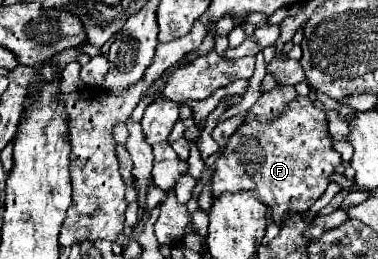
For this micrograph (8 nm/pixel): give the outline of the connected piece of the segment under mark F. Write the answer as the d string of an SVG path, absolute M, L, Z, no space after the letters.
M297 97L285 109L281 119L273 119L269 127L261 127L259 123L241 123L239 129L233 133L231 141L223 149L221 157L217 159L217 171L213 177L213 197L231 191L253 191L257 199L261 199L267 207L273 207L273 221L281 225L281 215L285 211L307 211L327 189L329 175L343 163L341 155L333 151L331 137L327 135L327 117L321 109L317 109L309 97Z

